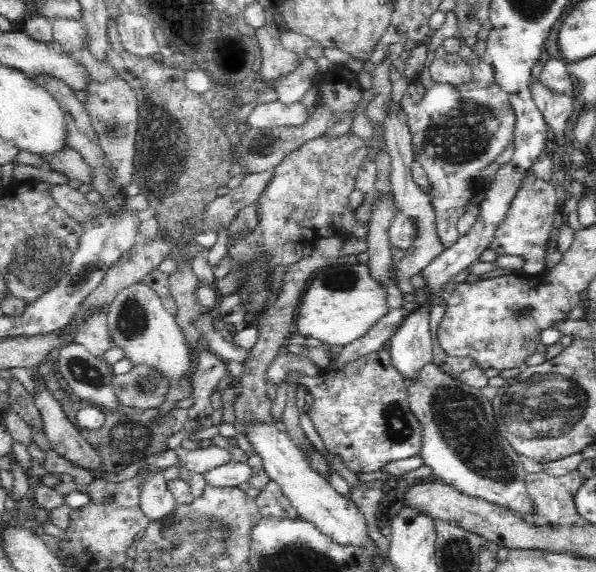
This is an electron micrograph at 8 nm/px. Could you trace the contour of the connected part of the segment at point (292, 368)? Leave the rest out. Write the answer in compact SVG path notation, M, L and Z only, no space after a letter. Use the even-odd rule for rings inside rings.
M283 350L264 371L264 380L278 386L286 381L291 372L296 373L298 371L303 371L309 377L317 377L321 372L308 358L301 358Z

